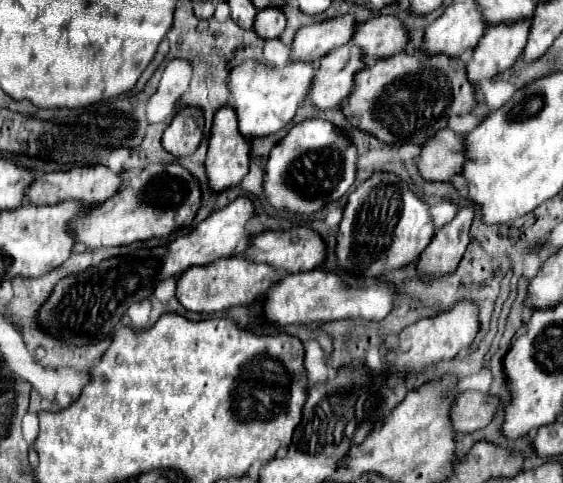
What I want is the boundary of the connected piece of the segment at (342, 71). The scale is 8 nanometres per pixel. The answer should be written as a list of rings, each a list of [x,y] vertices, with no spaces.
[[[352,41],[330,51],[320,59],[320,69],[308,95],[310,101],[320,109],[344,103],[348,93],[352,93],[352,79],[356,77],[356,71],[362,71],[364,67],[364,55],[360,55],[360,47]]]

